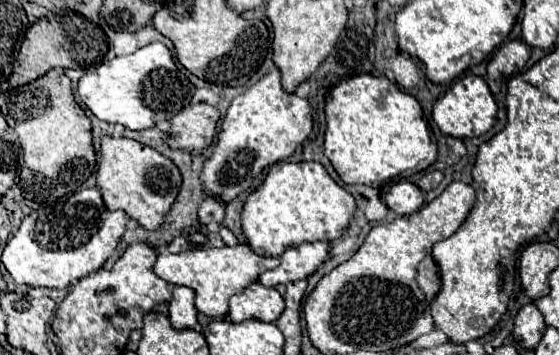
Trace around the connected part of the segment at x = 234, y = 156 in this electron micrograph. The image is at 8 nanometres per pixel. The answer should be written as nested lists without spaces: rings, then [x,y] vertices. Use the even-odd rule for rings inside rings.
[[[272,68],[254,86],[232,100],[214,154],[204,164],[202,184],[208,194],[222,196],[224,202],[234,200],[240,192],[248,190],[252,180],[268,166],[290,158],[294,148],[312,132],[312,108],[308,98],[286,92],[280,84],[280,76],[280,70]]]

